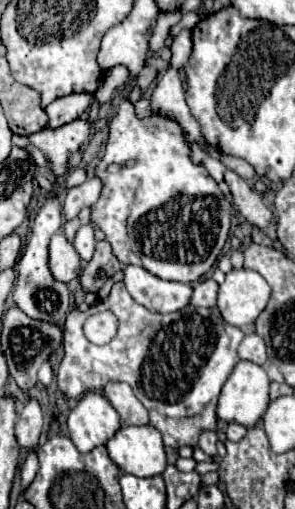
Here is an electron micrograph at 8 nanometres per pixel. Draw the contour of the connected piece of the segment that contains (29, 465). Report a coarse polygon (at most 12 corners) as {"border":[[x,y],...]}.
{"border":[[35,451],[21,467],[21,487],[27,487],[39,471]]}

